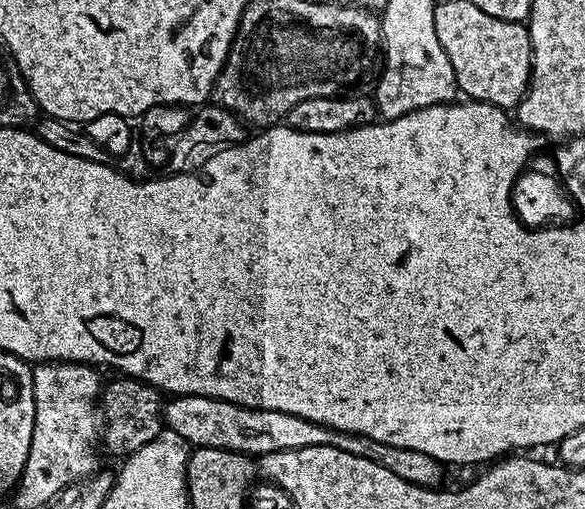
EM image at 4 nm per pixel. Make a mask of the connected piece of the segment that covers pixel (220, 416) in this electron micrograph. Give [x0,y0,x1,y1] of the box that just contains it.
[164,395,444,488]

